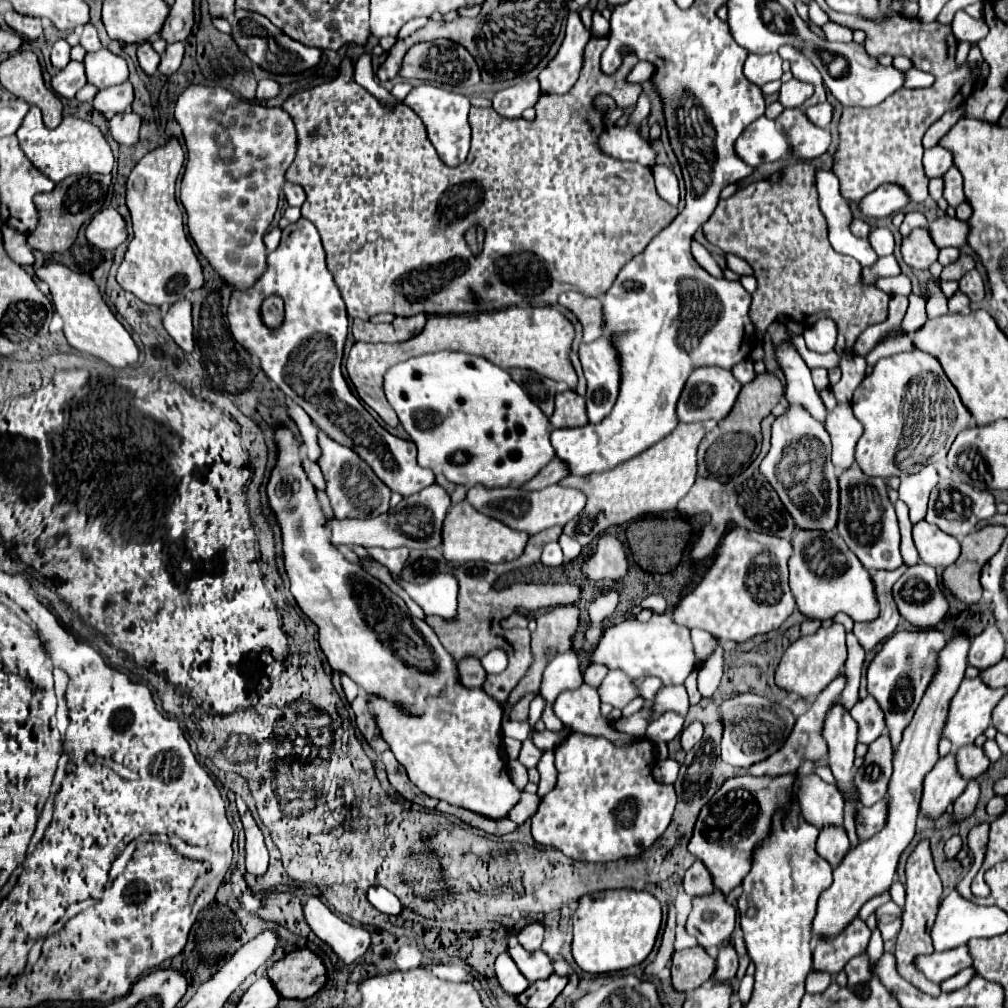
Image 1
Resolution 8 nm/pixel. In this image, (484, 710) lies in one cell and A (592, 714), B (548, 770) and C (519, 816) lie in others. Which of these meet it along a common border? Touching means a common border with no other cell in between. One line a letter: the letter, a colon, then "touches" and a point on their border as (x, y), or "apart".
A: apart
B: apart
C: touches (515, 804)

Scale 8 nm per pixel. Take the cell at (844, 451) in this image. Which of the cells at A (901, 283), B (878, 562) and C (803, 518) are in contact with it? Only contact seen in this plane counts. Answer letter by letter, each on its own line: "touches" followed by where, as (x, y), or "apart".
A: apart
B: touches (846, 470)
C: touches (831, 448)

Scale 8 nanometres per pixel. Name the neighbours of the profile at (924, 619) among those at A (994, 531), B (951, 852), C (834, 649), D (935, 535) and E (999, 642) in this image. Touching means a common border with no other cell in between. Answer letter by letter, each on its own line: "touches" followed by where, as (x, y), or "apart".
A: touches (944, 585)
B: apart
C: apart
D: touches (927, 564)
E: apart

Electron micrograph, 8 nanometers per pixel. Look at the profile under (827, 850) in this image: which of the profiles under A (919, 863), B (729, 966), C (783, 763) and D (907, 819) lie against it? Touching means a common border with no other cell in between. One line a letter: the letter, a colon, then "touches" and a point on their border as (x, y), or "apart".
A: apart
B: apart
C: apart
D: touches (842, 861)

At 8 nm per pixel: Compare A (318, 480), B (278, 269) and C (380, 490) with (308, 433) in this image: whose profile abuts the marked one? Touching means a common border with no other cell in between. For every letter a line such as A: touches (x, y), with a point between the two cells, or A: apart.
A: touches (309, 458)
B: touches (306, 414)
C: touches (318, 445)

